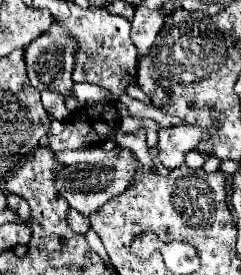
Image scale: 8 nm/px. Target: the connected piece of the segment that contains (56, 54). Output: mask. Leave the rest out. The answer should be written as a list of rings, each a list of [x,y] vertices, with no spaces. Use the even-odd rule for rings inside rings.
[[[56,24],[48,30],[48,34],[32,40],[32,44],[26,46],[28,78],[32,86],[38,90],[58,92],[64,98],[74,96],[72,70],[76,46],[76,40],[68,38],[68,34],[64,34],[64,30],[60,30],[60,26]],[[36,78],[52,78],[52,82],[44,84]]]

